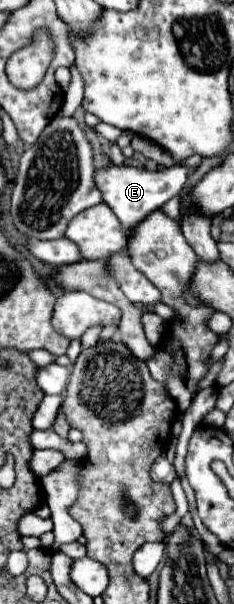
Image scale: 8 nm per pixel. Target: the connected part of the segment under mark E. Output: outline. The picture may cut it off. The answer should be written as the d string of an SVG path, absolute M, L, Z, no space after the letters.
M108 165L108 167L98 169L98 173L94 173L94 185L98 185L98 191L102 193L104 203L120 219L124 233L128 233L146 215L160 209L168 199L172 199L174 195L178 195L182 191L188 171L190 169L182 167L182 165L174 165L170 169L160 169L160 171L138 169L132 165Z

